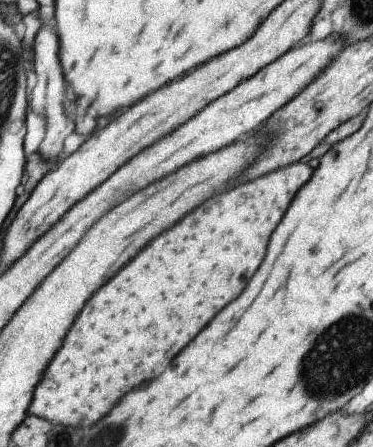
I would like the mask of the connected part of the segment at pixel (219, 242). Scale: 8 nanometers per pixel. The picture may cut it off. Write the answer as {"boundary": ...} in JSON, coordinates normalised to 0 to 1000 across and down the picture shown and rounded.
{"boundary":[[[804,362],[702,389],[681,405],[665,403],[633,423],[579,436],[579,445],[558,445],[558,454],[542,454],[515,481],[499,481],[483,499],[408,535],[397,553],[330,593],[225,678],[166,763],[166,776],[150,785],[118,843],[97,861],[75,928],[155,951],[241,955],[284,928],[332,879],[359,870],[359,861],[418,848],[429,826],[456,817],[466,794],[579,705],[579,696],[638,664],[665,620],[702,584],[718,526],[751,494],[799,418],[815,414],[831,391],[831,374]]]}

